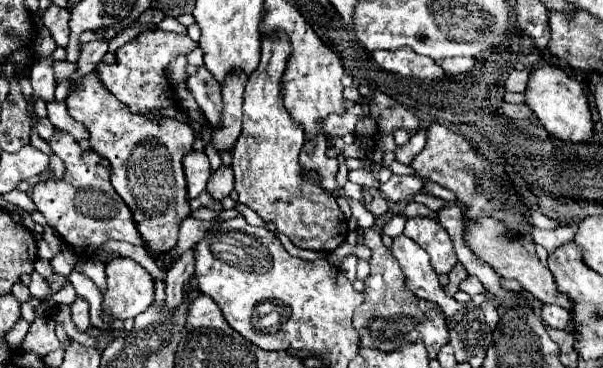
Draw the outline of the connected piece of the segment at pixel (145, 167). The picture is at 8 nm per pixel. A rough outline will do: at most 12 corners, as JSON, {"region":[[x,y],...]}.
{"region":[[97,70],[69,114],[109,160],[111,184],[153,254],[191,214],[181,160],[193,130],[133,114]]}

